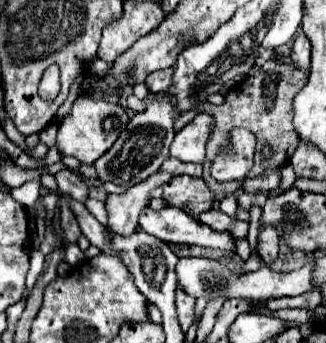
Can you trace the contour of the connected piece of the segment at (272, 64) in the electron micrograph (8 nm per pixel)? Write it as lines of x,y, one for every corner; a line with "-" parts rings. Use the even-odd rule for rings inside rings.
272,58
268,60
262,70
258,74
254,74
252,78
244,80
238,88
232,88
224,102
220,106
216,104
210,104
210,102
202,102
202,106
198,106
200,110
188,110
188,112
182,112
176,122
174,122
175,132
179,132
190,120
194,120
194,116
198,112
210,112
214,118
216,118
216,124
214,124
214,132
208,140
208,146
206,146
206,162
204,162
204,180
206,184
210,184
210,188
214,190
216,194
216,200
222,200
224,196
232,194
238,186
242,186
242,180
232,180
232,182
218,182
210,176
210,164
212,164
212,158
218,154
218,148
228,144
228,132
232,128
248,128
250,132
254,132
256,140
258,140
258,148
256,148
256,160
254,160
254,166
252,170
248,172
248,178
254,178
258,176
260,172
264,172
264,168
272,166
272,168
280,168
282,164
290,162
290,156
294,154
296,146
298,146
298,132
294,130
294,124
292,124
292,116
294,116
294,108
292,108
292,102
294,102
294,96
300,92
300,88
306,84
308,80
308,74
302,72
302,70
296,70
292,64
284,64
282,60
278,58
-
264,146
270,146
270,154
268,158
262,156
264,152

